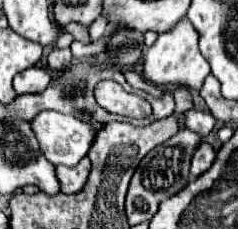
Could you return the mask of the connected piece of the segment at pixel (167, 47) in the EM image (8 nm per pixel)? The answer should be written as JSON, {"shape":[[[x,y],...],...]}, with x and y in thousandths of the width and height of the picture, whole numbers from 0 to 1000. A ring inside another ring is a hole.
{"shape":[[[786,83],[744,100],[710,144],[668,153],[601,249],[601,345],[643,371],[685,371],[685,380],[735,371],[735,380],[786,380],[794,397],[845,397],[853,354],[887,319],[887,301],[870,258],[845,240],[828,205],[828,170],[836,153]]]}

